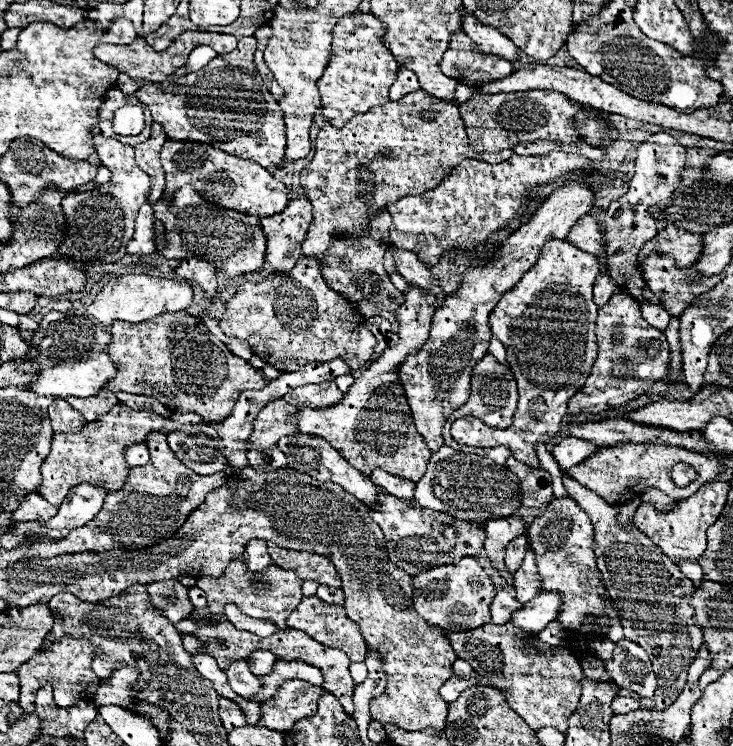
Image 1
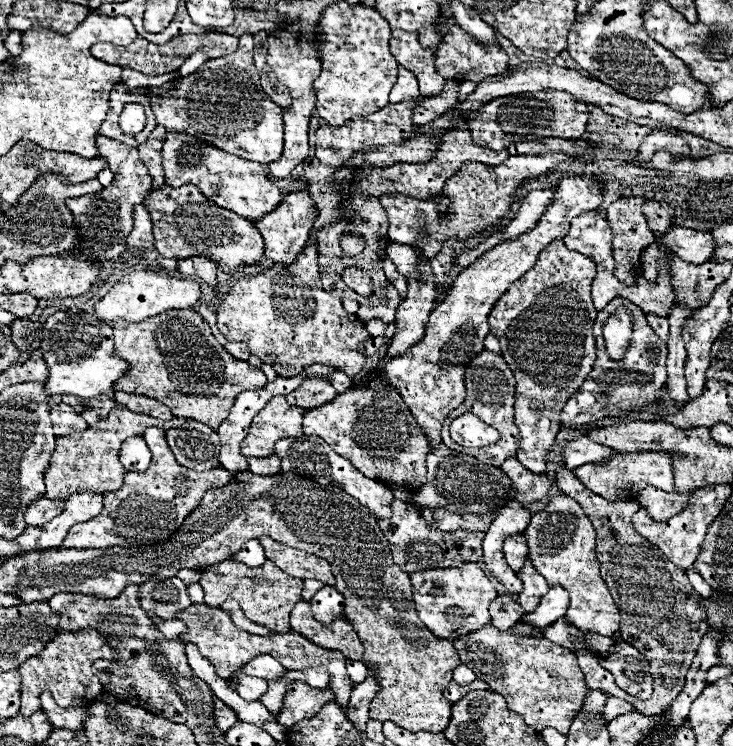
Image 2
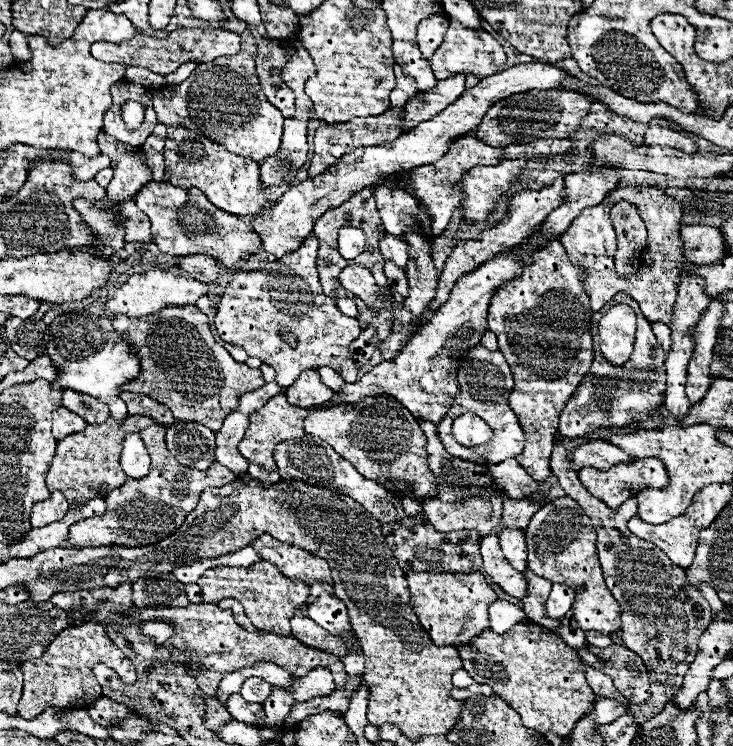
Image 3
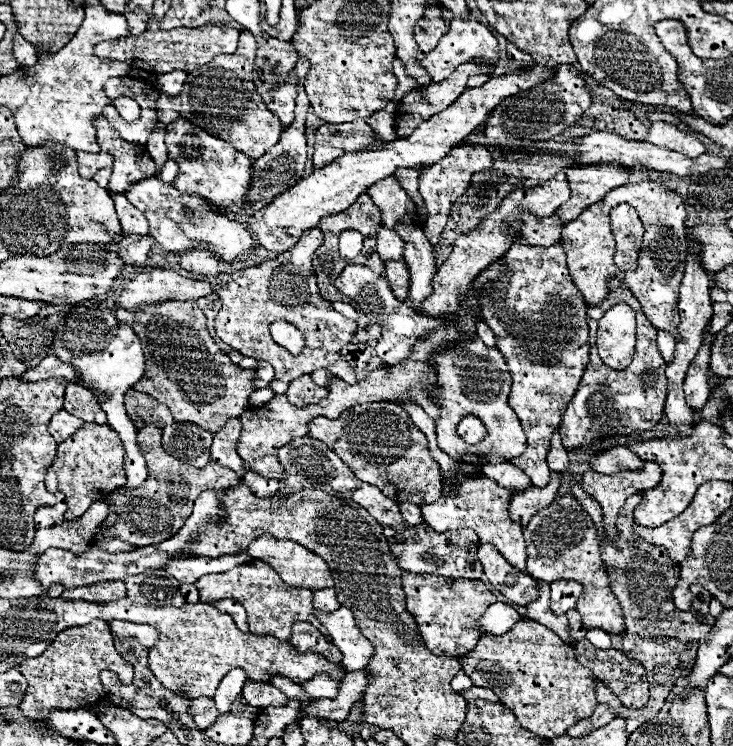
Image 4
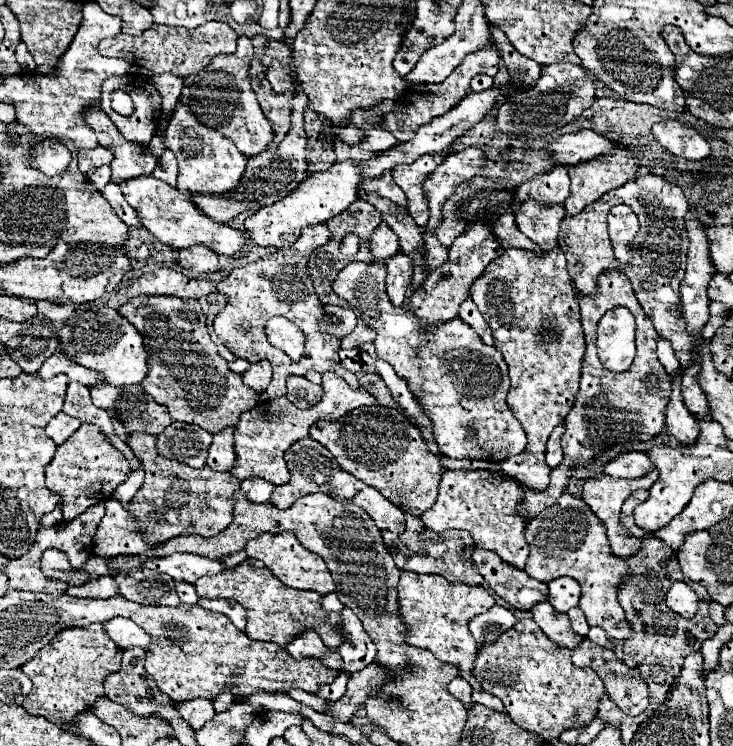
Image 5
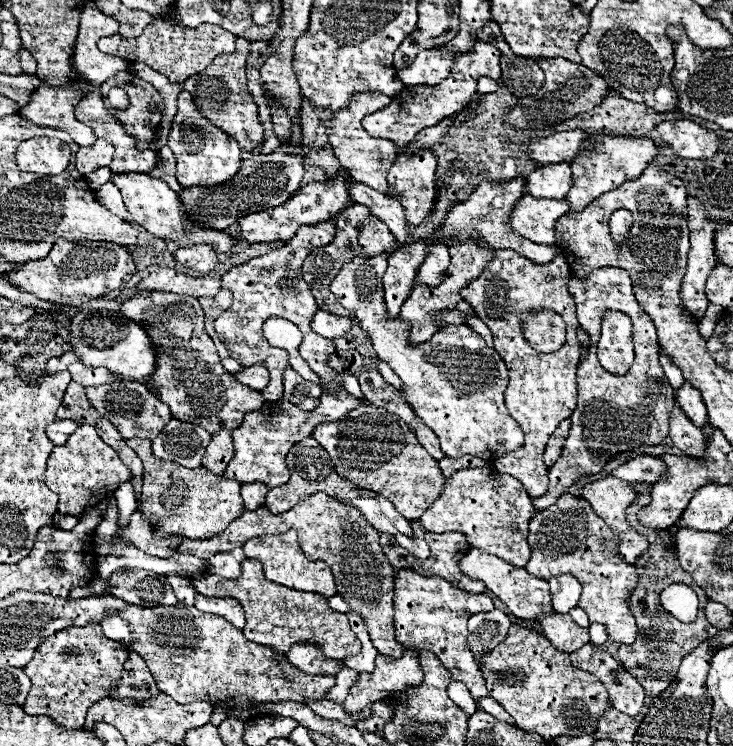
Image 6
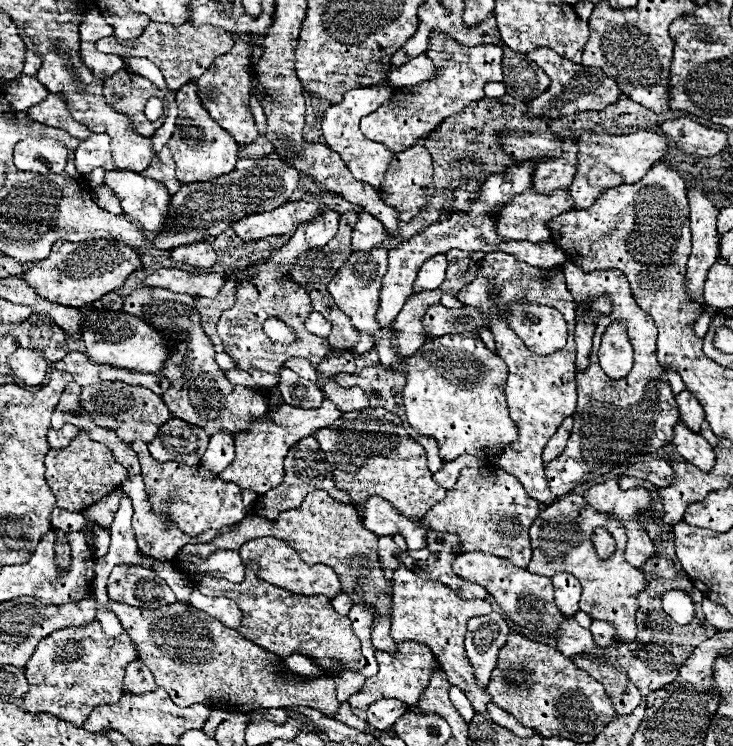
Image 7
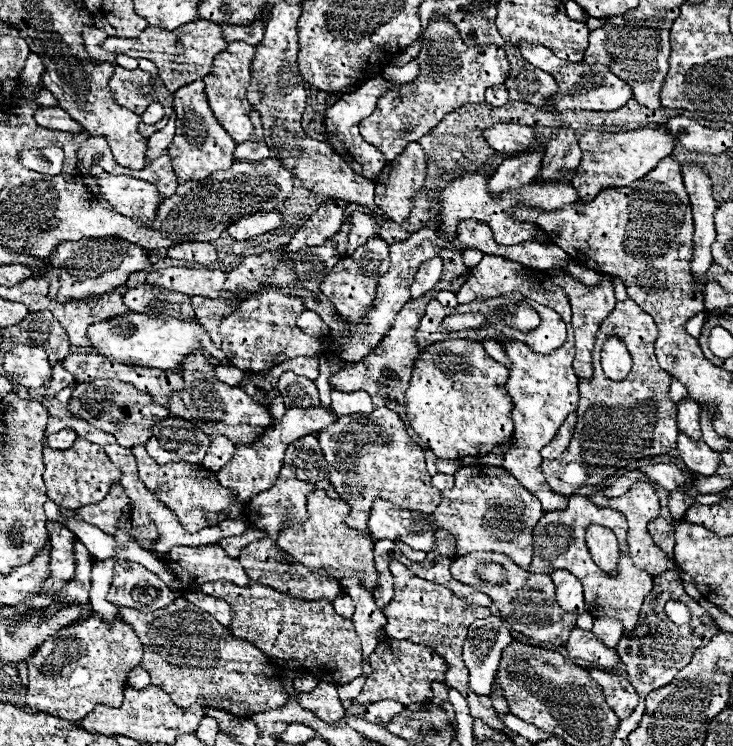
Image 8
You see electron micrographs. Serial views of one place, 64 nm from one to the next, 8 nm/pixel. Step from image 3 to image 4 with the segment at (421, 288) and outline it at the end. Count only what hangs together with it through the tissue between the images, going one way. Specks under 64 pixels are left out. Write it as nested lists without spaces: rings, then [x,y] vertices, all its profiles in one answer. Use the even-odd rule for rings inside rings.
[[[398,222],[394,230],[404,240],[404,260],[410,268],[410,296],[406,300],[408,306],[418,310],[418,304],[432,294],[430,280],[436,272],[434,250],[426,240],[420,226],[412,222]]]

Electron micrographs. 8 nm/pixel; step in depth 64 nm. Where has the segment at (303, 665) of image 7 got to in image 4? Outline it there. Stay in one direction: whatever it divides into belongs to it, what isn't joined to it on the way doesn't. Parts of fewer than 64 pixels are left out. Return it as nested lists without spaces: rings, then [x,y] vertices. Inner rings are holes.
[[[306,622],[294,624],[290,644],[294,646],[296,652],[322,654],[332,664],[340,664],[342,662],[342,654],[338,652],[338,648],[332,642],[328,642],[312,624],[306,624]]]

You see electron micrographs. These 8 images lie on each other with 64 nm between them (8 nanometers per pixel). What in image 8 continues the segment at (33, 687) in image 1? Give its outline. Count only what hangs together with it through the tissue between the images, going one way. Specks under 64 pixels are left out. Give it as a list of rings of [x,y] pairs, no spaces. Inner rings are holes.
[[[90,614],[86,620],[70,624],[50,636],[28,660],[30,684],[26,706],[70,722],[82,720],[96,704],[118,708],[122,706],[128,674],[142,662],[142,654],[142,642],[120,614],[112,626],[100,614]]]

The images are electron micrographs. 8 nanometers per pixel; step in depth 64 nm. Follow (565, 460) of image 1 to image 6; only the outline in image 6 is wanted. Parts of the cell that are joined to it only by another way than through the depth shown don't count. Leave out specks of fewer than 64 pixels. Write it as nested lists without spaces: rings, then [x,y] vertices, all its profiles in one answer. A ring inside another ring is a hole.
[[[638,456],[638,458],[632,458],[630,462],[622,464],[618,470],[614,470],[612,476],[622,478],[626,482],[650,482],[650,484],[656,484],[656,482],[660,482],[660,476],[666,470],[668,468],[664,466],[664,462],[660,458]]]

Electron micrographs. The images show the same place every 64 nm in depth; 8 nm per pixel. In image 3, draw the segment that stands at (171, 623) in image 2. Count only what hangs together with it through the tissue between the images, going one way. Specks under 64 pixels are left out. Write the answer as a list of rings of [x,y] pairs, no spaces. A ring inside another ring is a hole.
[[[146,622],[142,626],[142,634],[152,638],[154,644],[164,644],[164,640],[168,640],[172,636],[172,628],[168,624],[160,624],[160,622]]]

